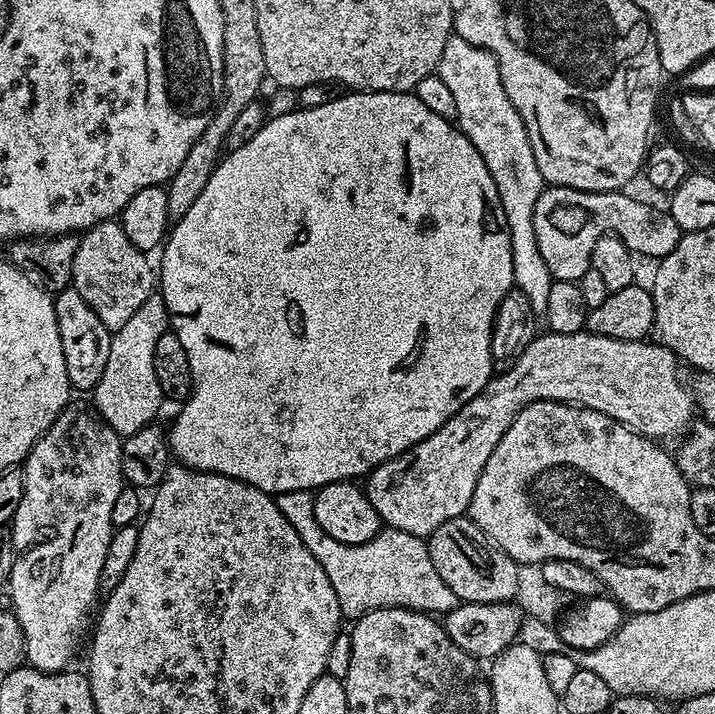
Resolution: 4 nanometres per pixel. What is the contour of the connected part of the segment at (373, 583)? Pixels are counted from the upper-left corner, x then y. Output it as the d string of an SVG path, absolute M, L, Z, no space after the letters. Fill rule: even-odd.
M310 490L288 491L279 493L275 501L283 517L297 531L302 544L326 572L338 597L343 619L354 622L378 608L409 608L414 612L445 616L460 603L435 569L423 537L386 526L370 542L344 544L322 530L314 518L313 498Z

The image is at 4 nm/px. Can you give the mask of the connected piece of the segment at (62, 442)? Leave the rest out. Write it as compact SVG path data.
M69 406L52 423L52 429L30 450L23 469L22 502L12 523L12 541L16 557L6 591L12 595L10 607L22 626L26 642L26 660L41 670L64 670L76 652L76 643L84 636L84 619L91 617L92 596L99 597L100 564L106 562L110 539L108 515L114 510L116 494L126 487L121 445L113 428L109 428L95 411L83 412Z

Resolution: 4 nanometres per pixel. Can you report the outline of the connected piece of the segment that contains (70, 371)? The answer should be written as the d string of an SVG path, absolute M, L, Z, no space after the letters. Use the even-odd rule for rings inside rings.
M69 286L55 293L52 305L58 318L58 338L62 338L62 358L66 358L68 383L75 391L77 388L80 392L91 393L98 386L110 359L113 329L107 328L102 318L86 306L86 298L82 298L74 287Z

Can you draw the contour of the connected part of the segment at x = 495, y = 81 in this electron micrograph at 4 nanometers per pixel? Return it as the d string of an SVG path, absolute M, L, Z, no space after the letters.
M449 36L446 50L442 50L438 74L452 91L454 103L458 106L455 123L474 150L482 154L482 162L486 162L486 170L490 170L494 186L498 186L498 198L502 198L510 234L512 283L529 300L534 314L542 316L555 279L546 268L534 234L534 206L546 185L542 174L538 174L538 162L534 162L534 150L530 146L526 126L518 110L514 110L514 102L506 98L496 57L486 49L466 42L466 38L461 36Z

